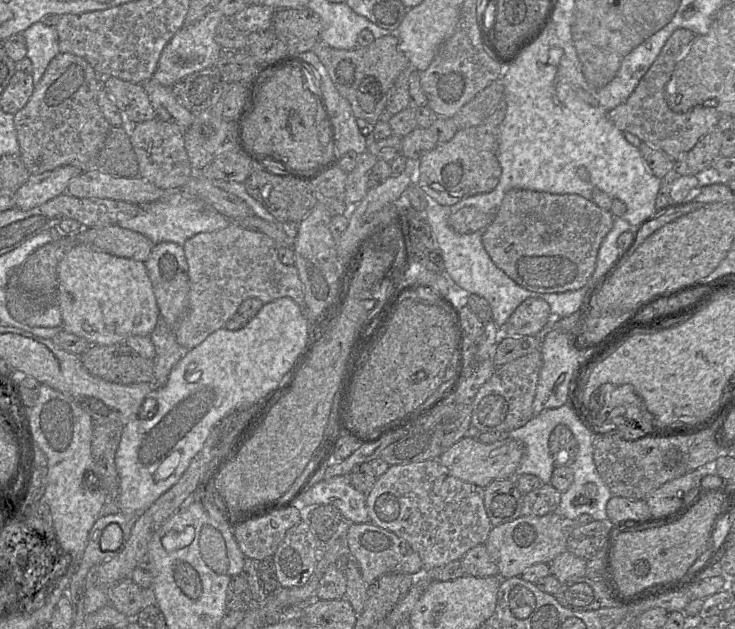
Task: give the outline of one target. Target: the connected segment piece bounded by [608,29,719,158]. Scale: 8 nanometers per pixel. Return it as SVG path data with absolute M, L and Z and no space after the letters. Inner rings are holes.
M675 30L628 99L608 113L608 119L617 129L633 134L642 143L661 150L672 158L690 151L704 135L715 129L719 119L716 108L697 105L687 112L677 113L669 108L665 100L665 86L694 38L695 34L689 30Z

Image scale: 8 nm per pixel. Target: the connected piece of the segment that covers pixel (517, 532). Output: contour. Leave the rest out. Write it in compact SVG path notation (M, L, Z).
M555 512L544 516L520 516L513 521L492 527L484 544L489 556L499 569L498 576L501 579L521 577L528 567L537 563L550 563L556 556L566 551L569 539L568 522L575 521L567 521Z

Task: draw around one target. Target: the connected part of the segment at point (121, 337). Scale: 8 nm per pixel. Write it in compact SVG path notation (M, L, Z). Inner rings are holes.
M85 245L72 248L57 266L58 305L63 330L86 339L92 345L124 343L129 336L149 336L160 317L152 283L143 262L118 257Z

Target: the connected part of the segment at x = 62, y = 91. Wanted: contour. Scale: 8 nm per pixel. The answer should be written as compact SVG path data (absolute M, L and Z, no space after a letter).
M58 53L35 85L27 104L14 115L20 159L31 175L72 165L82 171L96 167L96 159L111 128L97 104L102 77L82 57Z

